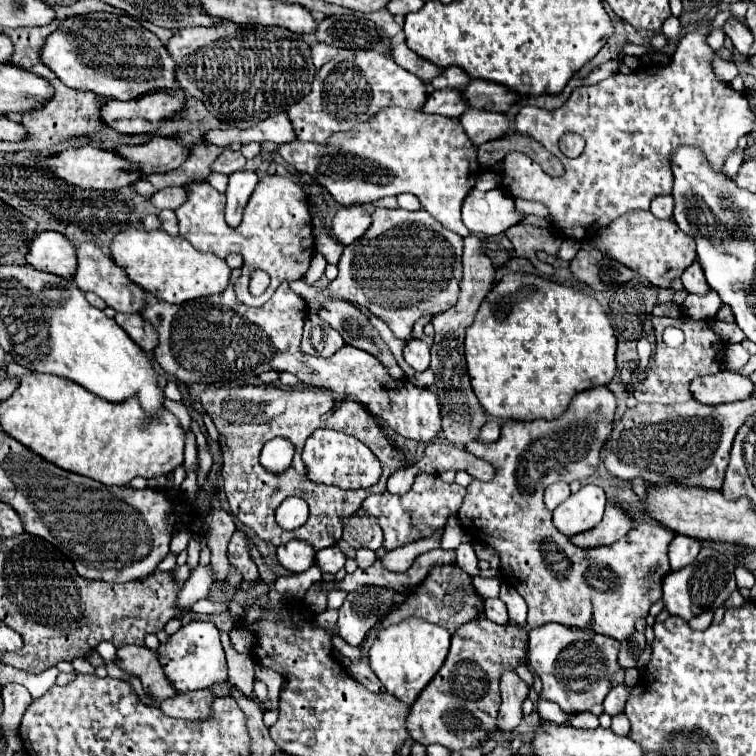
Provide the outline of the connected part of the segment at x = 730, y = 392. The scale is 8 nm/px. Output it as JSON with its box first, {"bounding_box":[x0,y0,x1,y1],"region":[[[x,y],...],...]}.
{"bounding_box":[691,370,753,404],"region":[[[721,370],[705,378],[691,382],[691,394],[701,404],[725,404],[735,400],[747,400],[753,392],[753,382],[747,376]]]}

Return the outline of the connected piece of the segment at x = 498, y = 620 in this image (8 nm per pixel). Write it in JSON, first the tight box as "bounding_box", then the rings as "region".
{"bounding_box":[485,598,509,624],"region":[[[499,598],[485,600],[485,618],[489,618],[495,624],[507,624],[509,622],[507,606]]]}

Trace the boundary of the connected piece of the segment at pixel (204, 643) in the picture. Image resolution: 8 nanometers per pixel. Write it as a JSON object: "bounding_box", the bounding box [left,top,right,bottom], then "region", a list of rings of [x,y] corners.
{"bounding_box":[157,622,227,692],"region":[[[189,622],[181,626],[175,634],[167,638],[167,642],[159,646],[157,658],[163,666],[165,678],[179,692],[201,690],[227,680],[225,652],[219,640],[219,630],[215,628],[213,622]]]}

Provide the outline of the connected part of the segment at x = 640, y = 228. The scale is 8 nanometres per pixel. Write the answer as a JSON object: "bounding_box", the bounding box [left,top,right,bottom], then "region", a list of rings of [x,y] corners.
{"bounding_box":[595,210,697,288],"region":[[[645,210],[627,212],[613,220],[609,226],[605,226],[605,230],[599,230],[595,244],[603,254],[625,264],[657,288],[671,288],[671,282],[679,278],[697,258],[695,240],[689,234],[685,234],[671,218],[659,220]]]}

